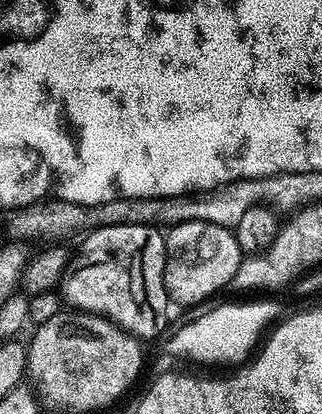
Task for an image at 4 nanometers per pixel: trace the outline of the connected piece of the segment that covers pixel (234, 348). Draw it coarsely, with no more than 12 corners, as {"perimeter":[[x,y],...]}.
{"perimeter":[[222,304],[184,325],[170,355],[243,363],[281,306]]}

